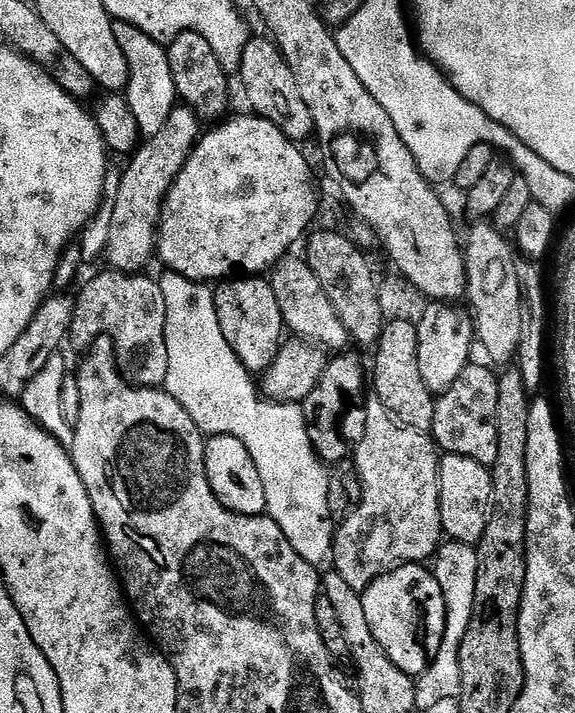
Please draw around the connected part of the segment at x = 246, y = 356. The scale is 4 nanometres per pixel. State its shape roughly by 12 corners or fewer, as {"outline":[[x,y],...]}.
{"outline":[[264,278],[215,293],[236,355],[263,374],[281,353],[281,297]]}

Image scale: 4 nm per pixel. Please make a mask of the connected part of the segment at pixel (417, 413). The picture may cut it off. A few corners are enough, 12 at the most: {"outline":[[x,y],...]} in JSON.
{"outline":[[384,330],[379,396],[412,427],[436,422],[420,365],[420,330]]}

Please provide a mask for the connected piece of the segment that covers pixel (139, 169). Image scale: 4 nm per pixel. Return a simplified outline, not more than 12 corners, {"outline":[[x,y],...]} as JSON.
{"outline":[[177,105],[133,153],[106,258],[132,272],[158,244],[167,198],[204,126]]}

